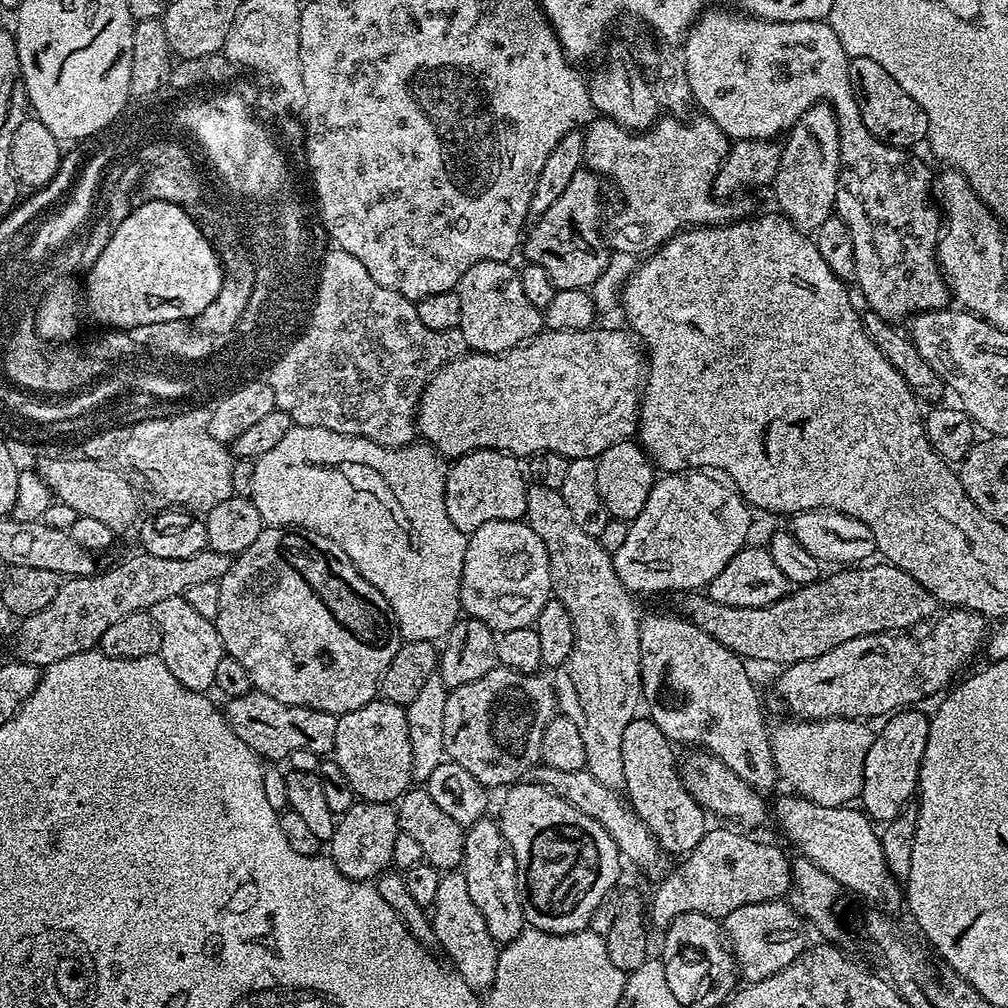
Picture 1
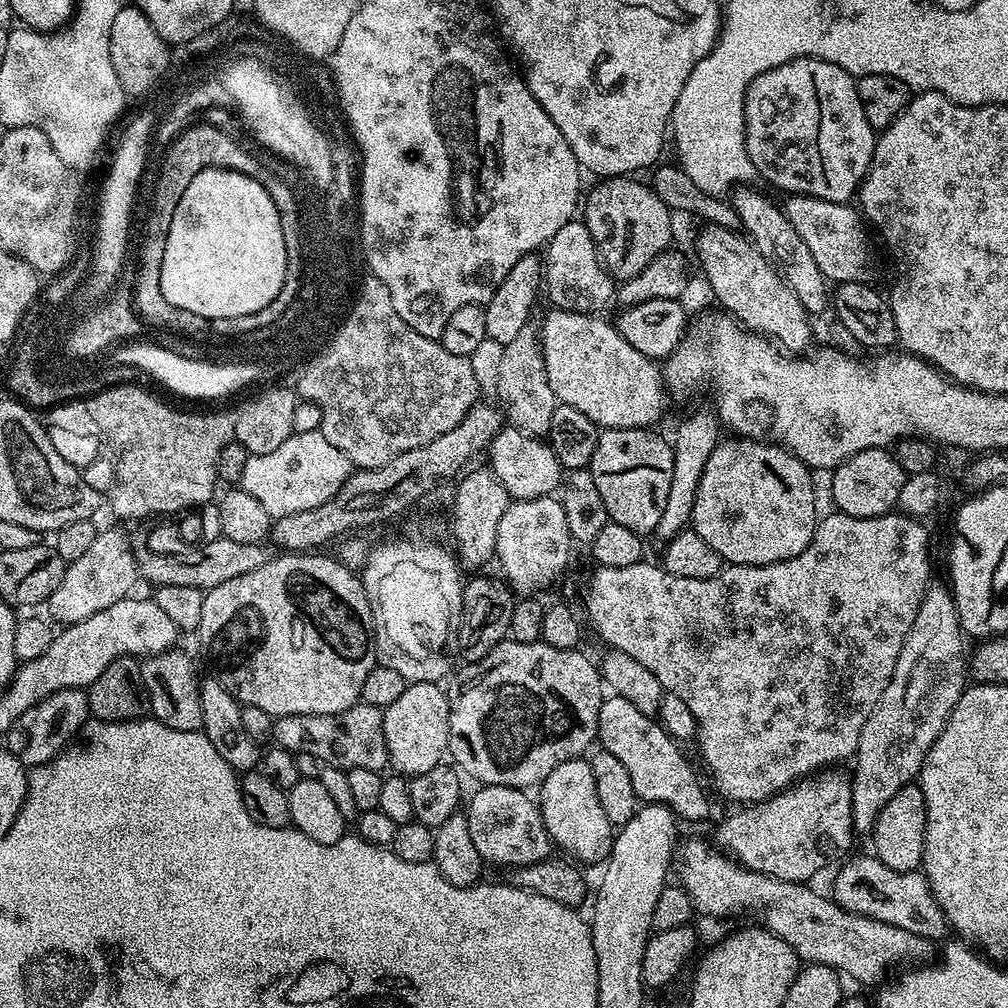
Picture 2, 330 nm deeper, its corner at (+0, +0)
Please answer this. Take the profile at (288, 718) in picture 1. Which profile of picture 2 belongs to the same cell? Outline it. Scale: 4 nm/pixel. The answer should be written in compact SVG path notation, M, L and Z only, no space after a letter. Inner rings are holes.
M357 702L338 714L275 717L272 722L272 740L275 747L285 748L288 752L314 754L321 765L330 768L361 768L383 773L389 767L383 721L381 709Z

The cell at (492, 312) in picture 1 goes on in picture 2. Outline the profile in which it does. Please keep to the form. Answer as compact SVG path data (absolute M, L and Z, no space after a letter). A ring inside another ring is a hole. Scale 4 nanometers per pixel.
M552 310L549 313L549 316L544 320L544 325L542 323L539 325L538 331L540 333L540 349L546 362L546 378L550 378L550 390L554 390L557 401L566 406L574 406L574 410L582 410L582 414L586 414L586 418L590 418L590 422L594 422L596 427L601 430L605 428L651 429L656 426L668 408L668 400L670 401L670 393L657 361L651 360L646 354L642 354L638 350L634 350L634 346L630 346L630 342L626 342L626 338L622 338L622 334L617 330L615 323L608 321L607 324L606 321L599 320L601 318L599 315L587 312L561 312L559 310Z

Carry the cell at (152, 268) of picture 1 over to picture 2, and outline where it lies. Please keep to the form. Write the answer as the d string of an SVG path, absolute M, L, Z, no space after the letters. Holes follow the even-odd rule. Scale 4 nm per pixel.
M207 168L194 178L190 178L190 186L186 186L182 198L178 198L178 206L174 210L174 218L170 218L170 230L166 234L166 242L162 250L162 270L160 285L164 295L164 303L169 308L181 308L193 314L200 314L202 318L238 318L239 315L252 315L264 307L270 306L270 302L278 297L278 292L284 285L287 272L286 238L282 238L282 222L278 218L278 206L274 206L274 198L254 178L246 174L238 174L234 170L225 168Z

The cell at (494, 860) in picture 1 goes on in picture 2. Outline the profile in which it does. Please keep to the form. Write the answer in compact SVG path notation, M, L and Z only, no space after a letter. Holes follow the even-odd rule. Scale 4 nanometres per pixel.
M493 784L477 789L466 807L466 815L470 822L470 839L485 865L501 864L504 870L525 868L553 855L554 845L542 822L539 803L533 797L531 800L525 789Z

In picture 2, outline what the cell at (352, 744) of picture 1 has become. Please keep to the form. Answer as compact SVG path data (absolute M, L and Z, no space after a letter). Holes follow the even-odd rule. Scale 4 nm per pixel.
M409 683L407 690L388 708L383 709L382 730L386 738L389 765L397 773L411 778L426 774L448 756L450 706L448 693L439 683ZM396 767L396 768L395 768Z

